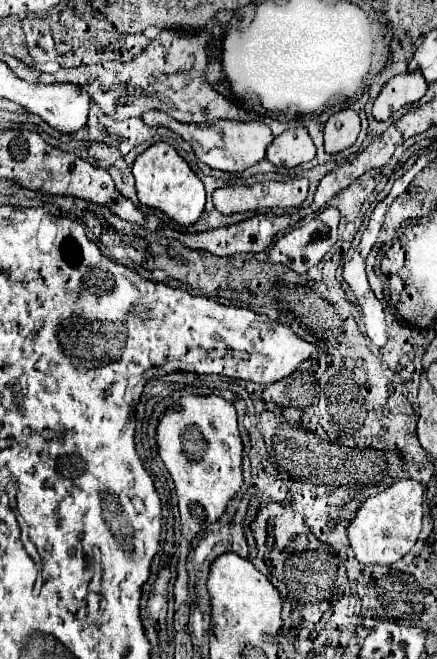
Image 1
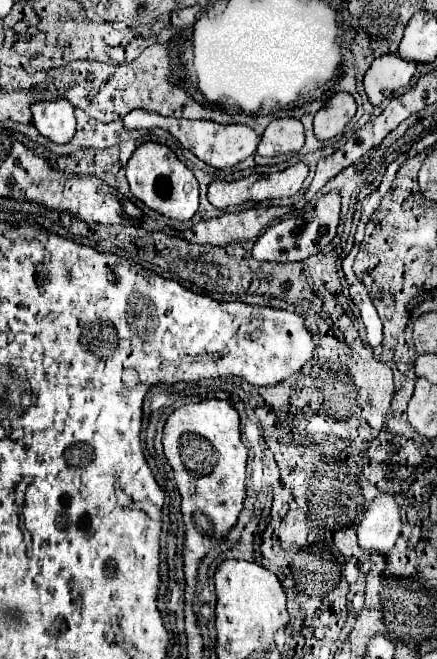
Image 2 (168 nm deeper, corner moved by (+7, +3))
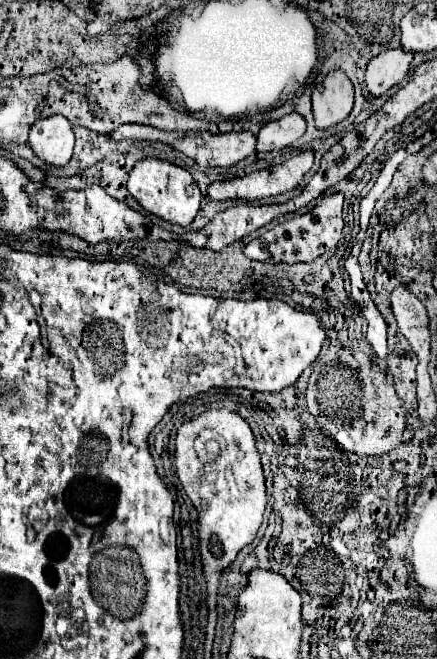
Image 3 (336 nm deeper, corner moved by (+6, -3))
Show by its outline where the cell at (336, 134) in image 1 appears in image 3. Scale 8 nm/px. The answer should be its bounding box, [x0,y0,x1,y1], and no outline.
[313,70,353,130]

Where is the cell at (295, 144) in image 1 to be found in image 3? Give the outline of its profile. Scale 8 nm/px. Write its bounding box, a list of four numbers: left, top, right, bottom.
[257,112,305,152]

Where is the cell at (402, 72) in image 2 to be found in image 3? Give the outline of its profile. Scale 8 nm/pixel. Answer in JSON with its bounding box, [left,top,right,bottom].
[365,48,413,98]

